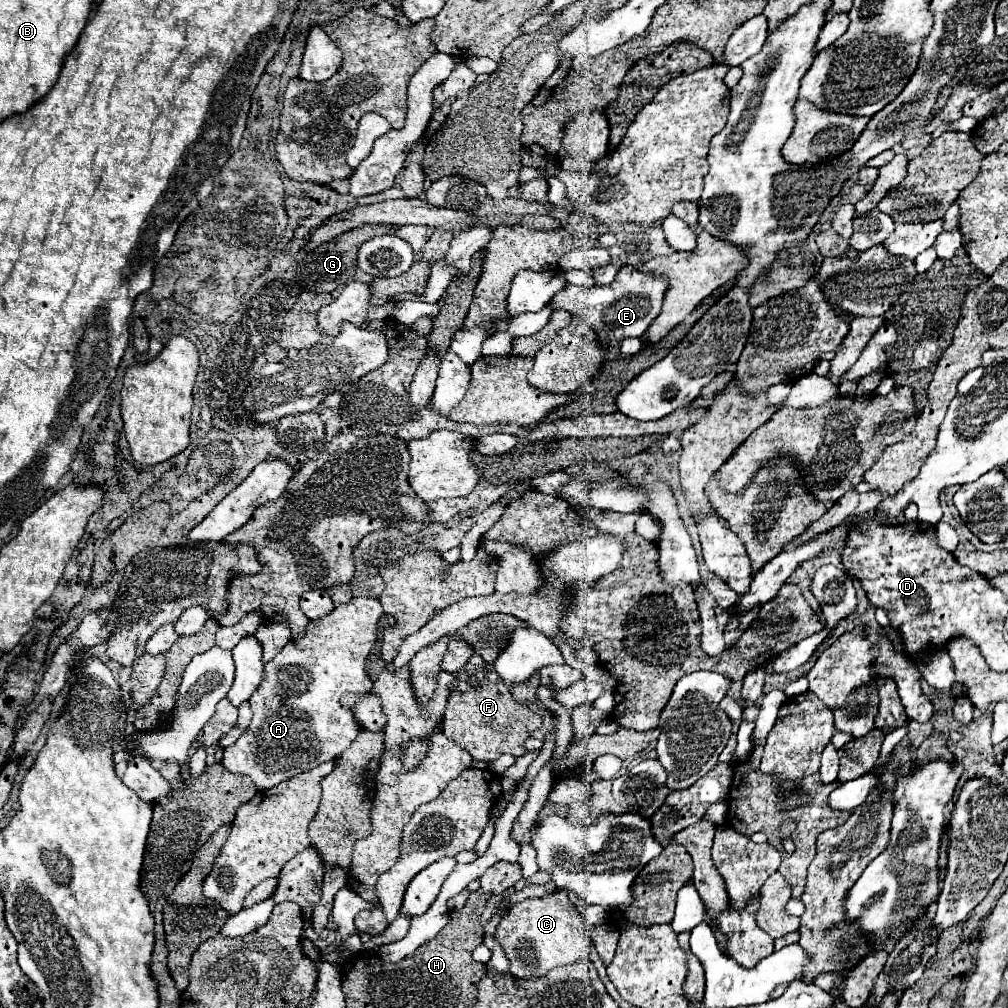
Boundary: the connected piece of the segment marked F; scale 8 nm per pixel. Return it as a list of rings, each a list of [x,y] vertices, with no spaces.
[[[472,655],[468,663],[456,673],[456,685],[446,703],[442,731],[448,739],[456,741],[462,749],[466,749],[472,759],[490,763],[502,753],[522,757],[524,741],[540,725],[540,715],[536,715],[528,705],[516,703],[510,695],[508,685],[498,677],[492,665],[486,665],[480,655]]]

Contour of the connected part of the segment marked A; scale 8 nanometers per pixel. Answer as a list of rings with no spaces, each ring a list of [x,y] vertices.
[[[354,597],[350,603],[336,607],[322,619],[310,621],[302,637],[290,641],[274,659],[266,663],[264,683],[258,687],[254,697],[250,699],[252,707],[252,723],[238,737],[238,741],[224,749],[222,765],[230,773],[240,773],[252,777],[258,791],[266,791],[276,787],[278,783],[298,775],[306,769],[312,769],[328,759],[338,759],[344,749],[360,733],[358,721],[354,721],[354,713],[350,709],[342,709],[340,697],[342,693],[366,693],[372,691],[374,681],[366,673],[366,659],[376,643],[376,623],[384,615],[384,609],[378,599],[372,597]]]

